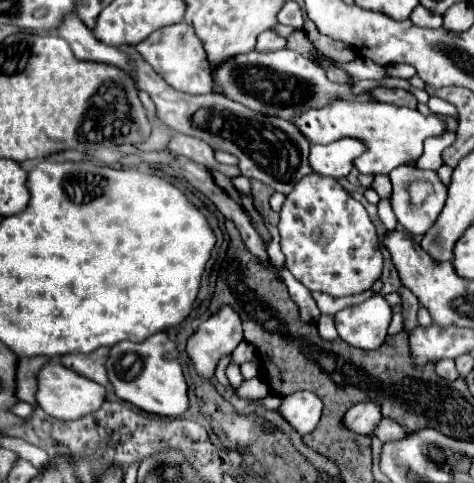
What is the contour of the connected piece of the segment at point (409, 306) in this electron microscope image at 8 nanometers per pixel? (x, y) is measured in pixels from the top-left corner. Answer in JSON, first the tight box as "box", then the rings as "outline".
{"box":[398,286,420,334],"outline":[[[400,286],[398,294],[402,298],[400,308],[402,308],[402,316],[404,316],[404,332],[408,334],[408,332],[412,332],[412,328],[418,326],[416,314],[418,314],[418,308],[420,308],[420,300],[406,286]]]}

